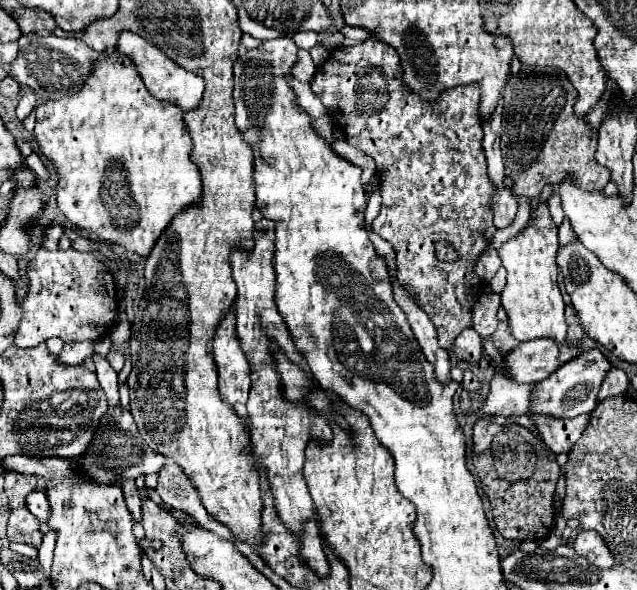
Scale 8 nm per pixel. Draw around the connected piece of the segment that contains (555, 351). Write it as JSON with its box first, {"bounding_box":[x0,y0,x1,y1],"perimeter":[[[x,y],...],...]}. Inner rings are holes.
{"bounding_box":[504,338,580,384],"perimeter":[[[546,338],[522,342],[504,356],[504,374],[520,384],[536,384],[578,354],[580,348],[576,348],[574,342],[568,342],[568,346],[556,346]]]}

